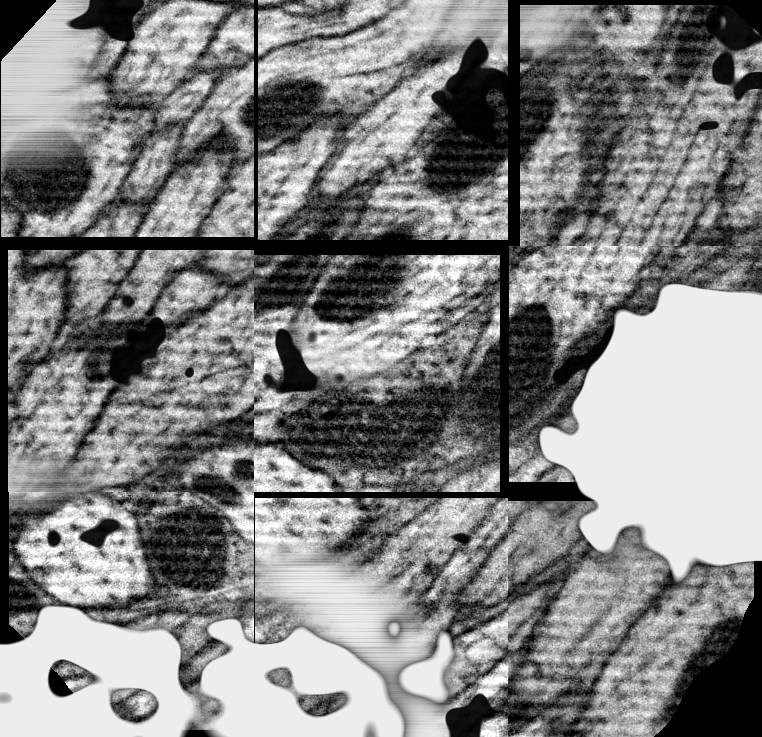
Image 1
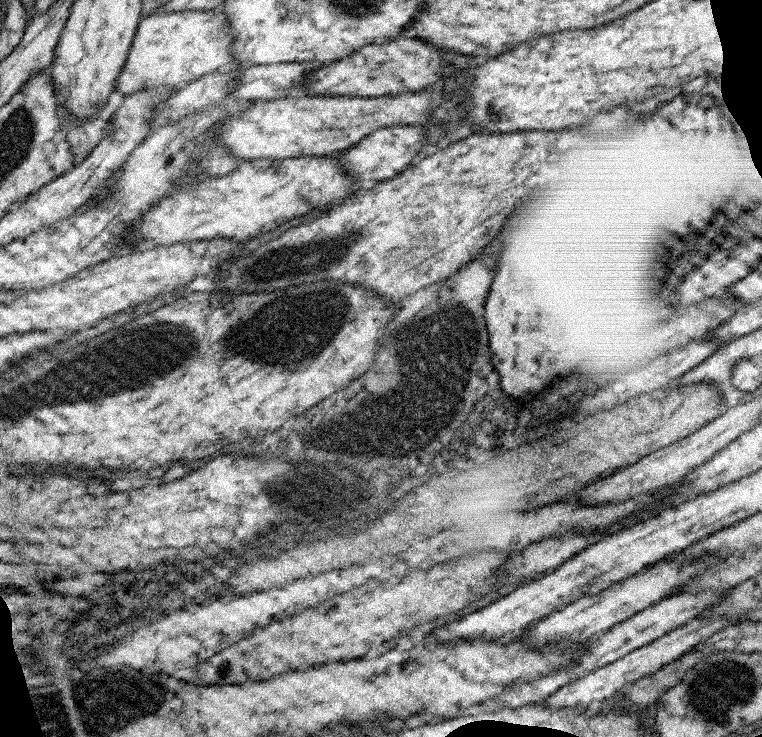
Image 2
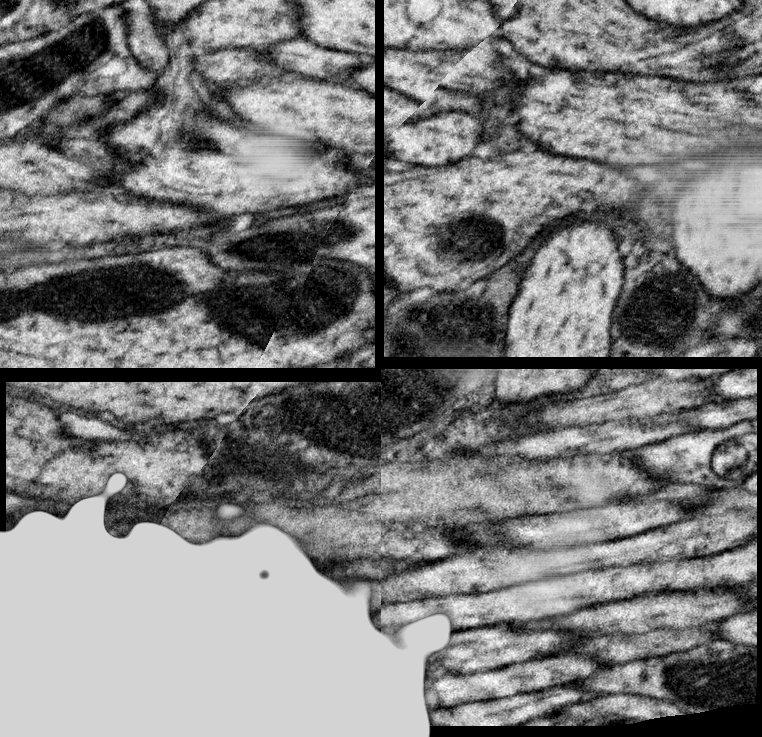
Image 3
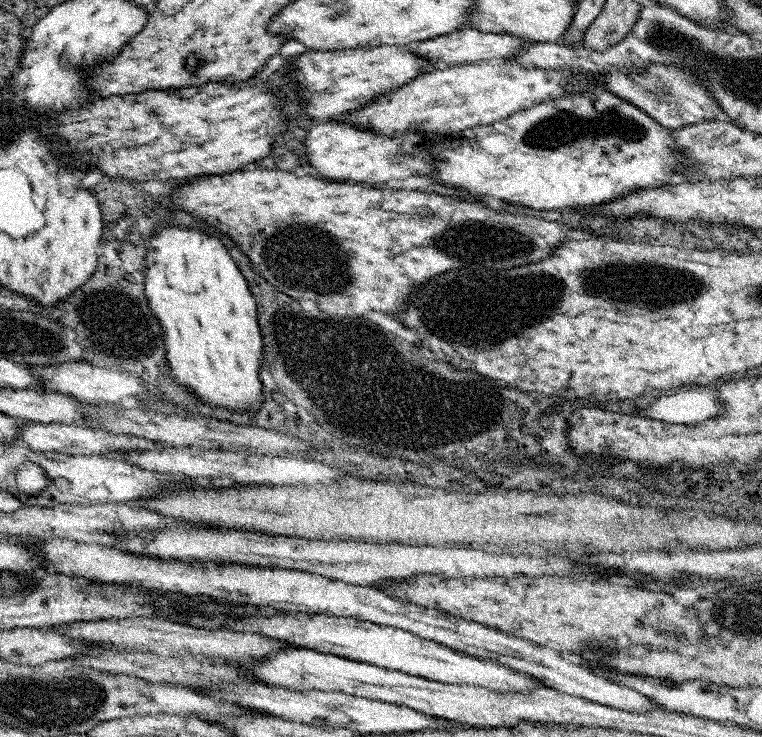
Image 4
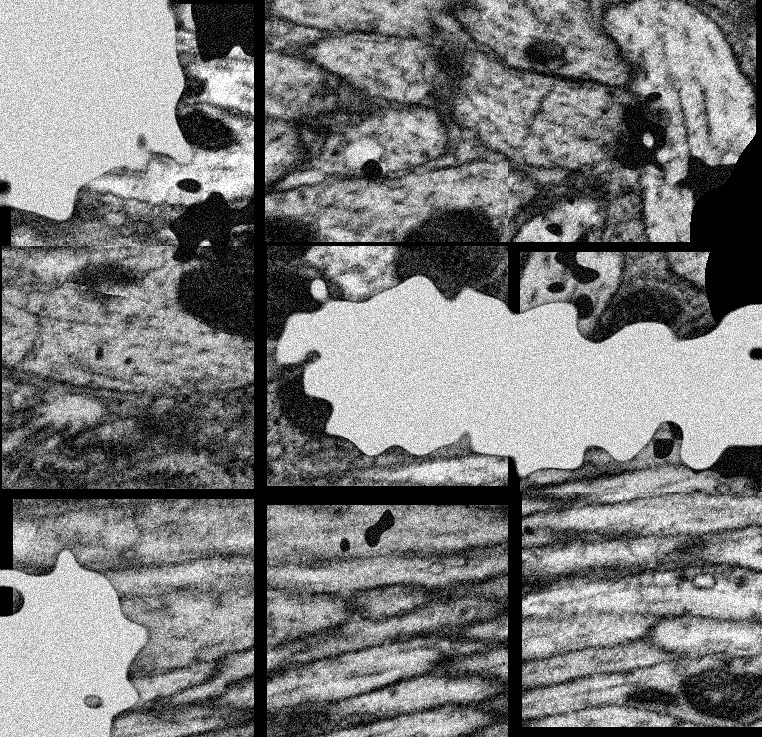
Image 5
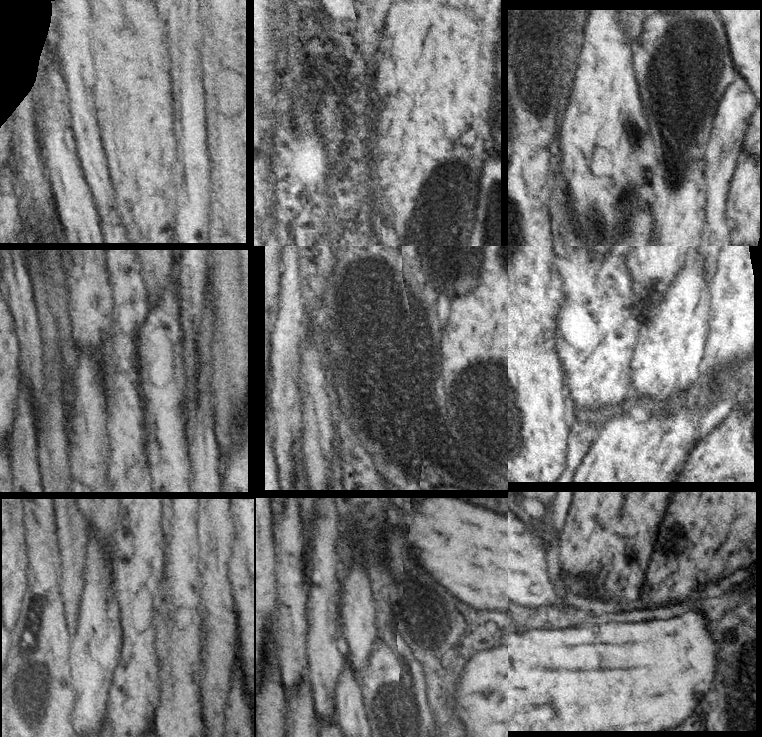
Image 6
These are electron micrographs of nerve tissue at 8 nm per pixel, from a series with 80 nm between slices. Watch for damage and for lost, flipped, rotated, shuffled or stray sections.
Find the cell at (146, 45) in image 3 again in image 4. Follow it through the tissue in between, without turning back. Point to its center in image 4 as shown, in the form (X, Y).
(620, 10)

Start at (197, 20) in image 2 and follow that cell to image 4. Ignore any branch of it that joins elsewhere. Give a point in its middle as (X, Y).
(517, 4)

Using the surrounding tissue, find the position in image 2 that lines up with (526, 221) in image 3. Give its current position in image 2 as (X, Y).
(474, 208)

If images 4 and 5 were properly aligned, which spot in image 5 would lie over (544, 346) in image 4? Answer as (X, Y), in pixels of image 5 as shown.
(229, 346)

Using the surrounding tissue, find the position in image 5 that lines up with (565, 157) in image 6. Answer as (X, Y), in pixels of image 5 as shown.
(164, 195)

